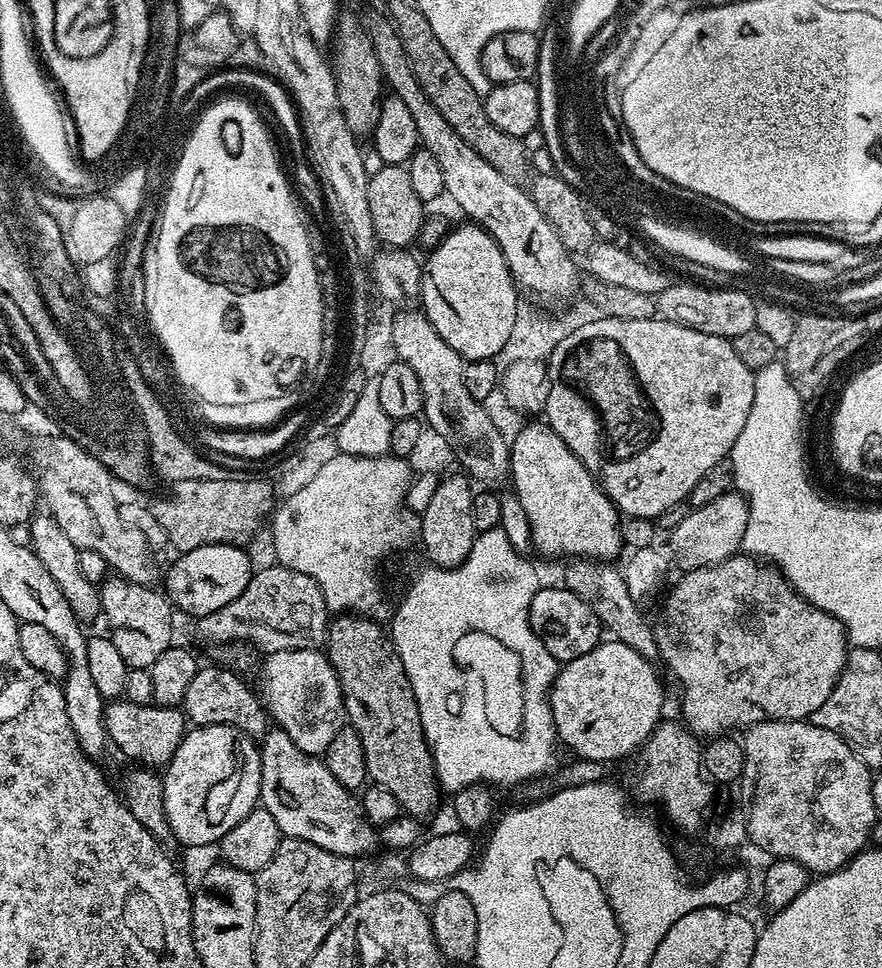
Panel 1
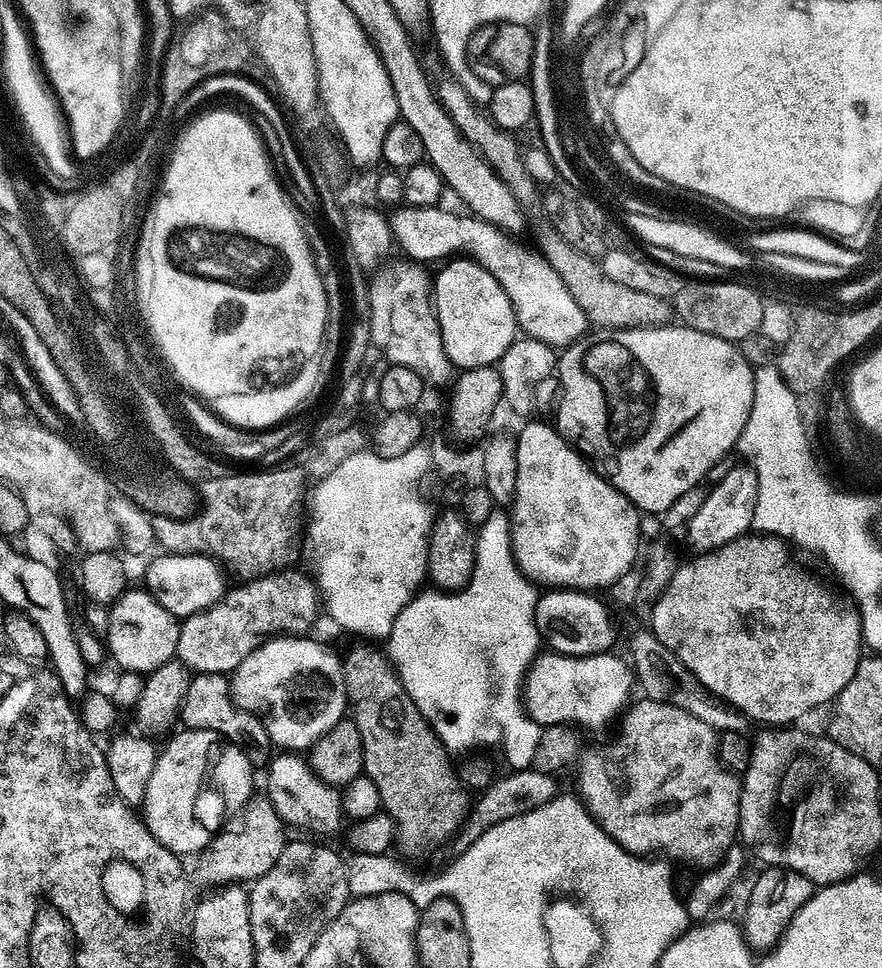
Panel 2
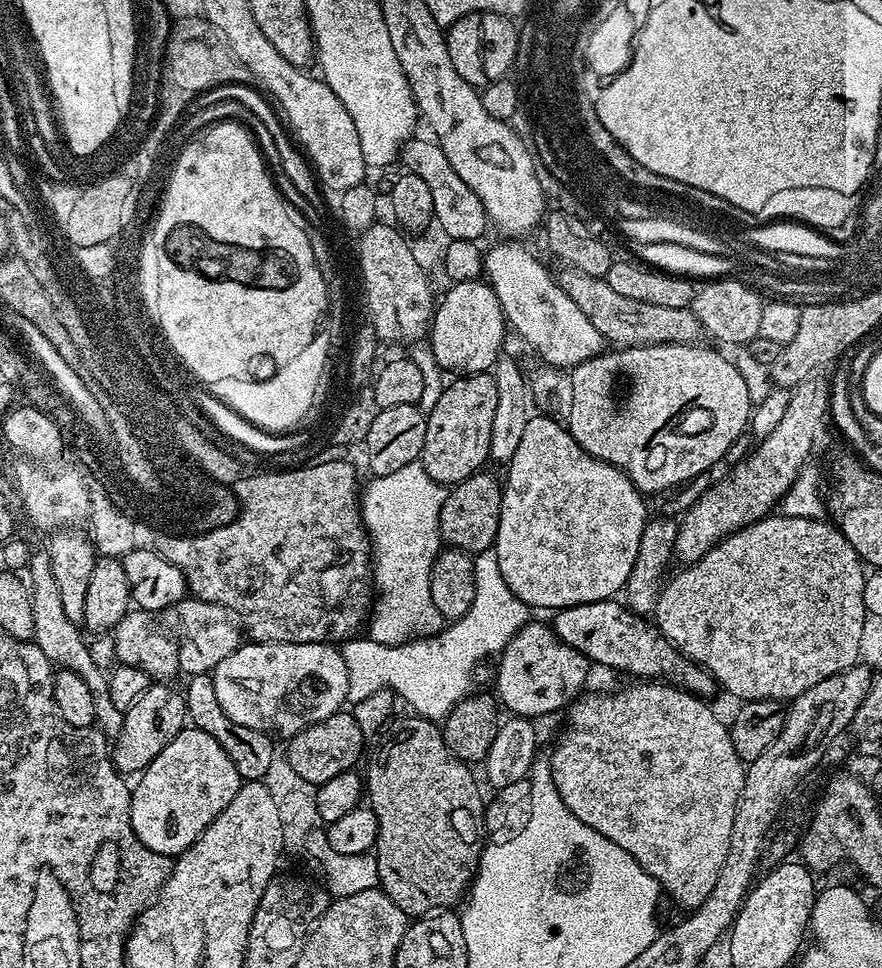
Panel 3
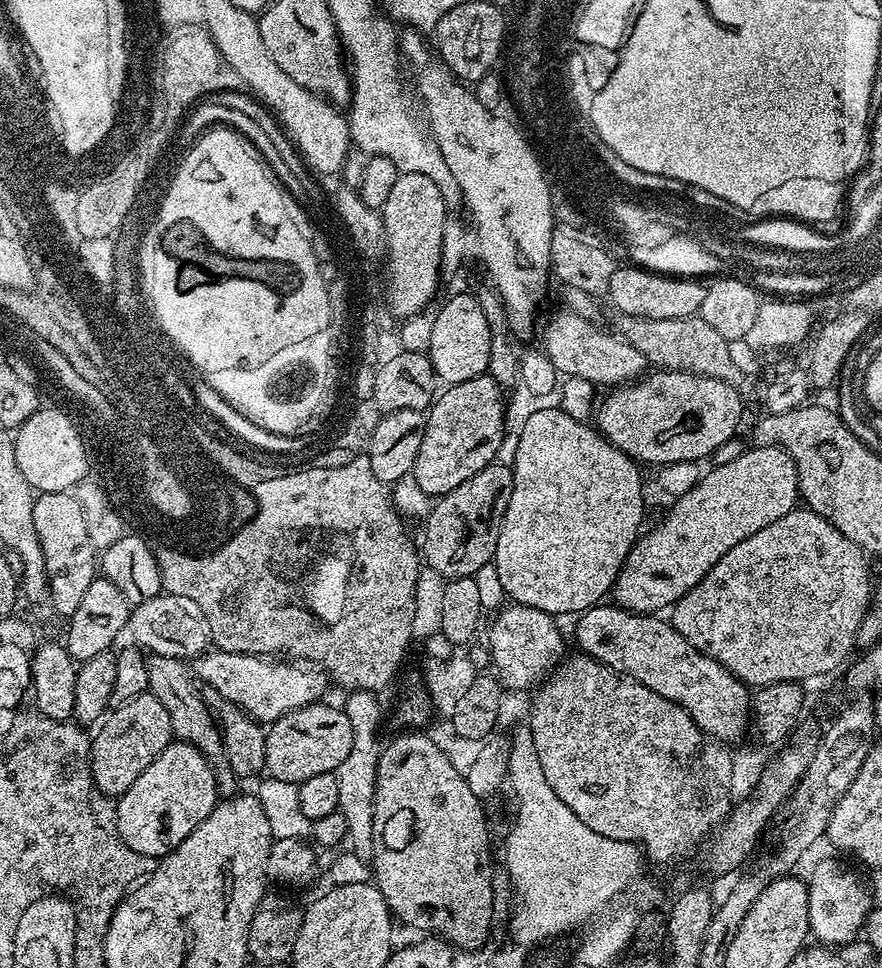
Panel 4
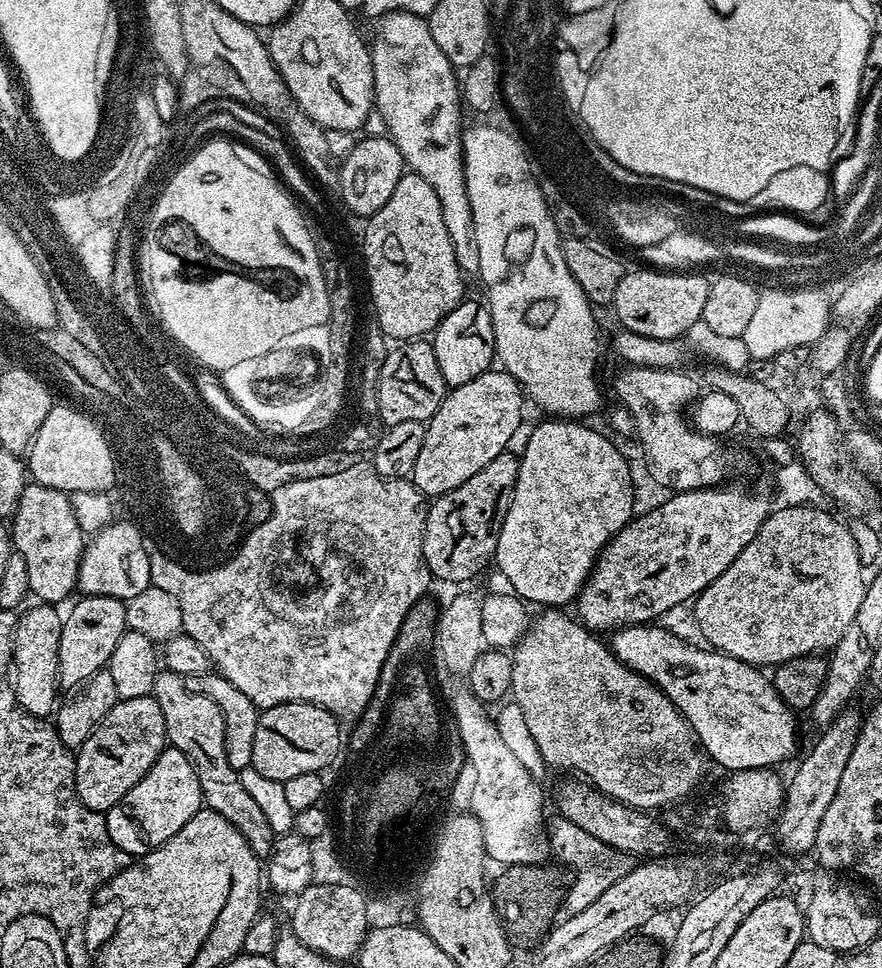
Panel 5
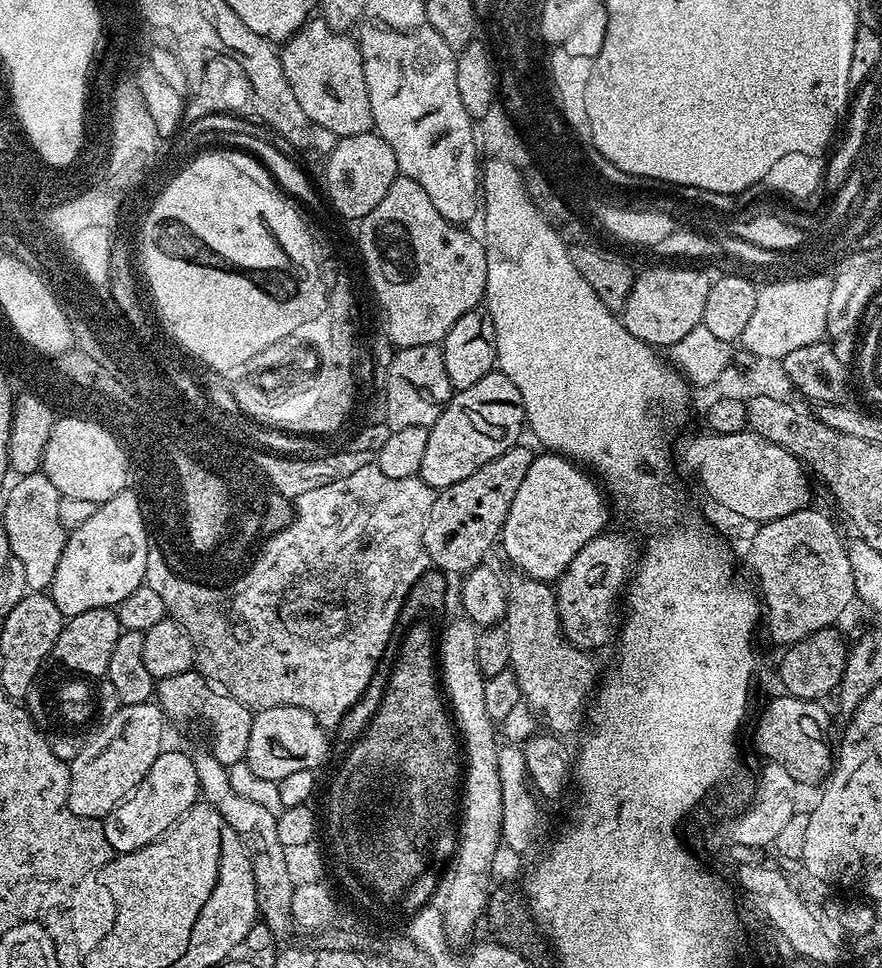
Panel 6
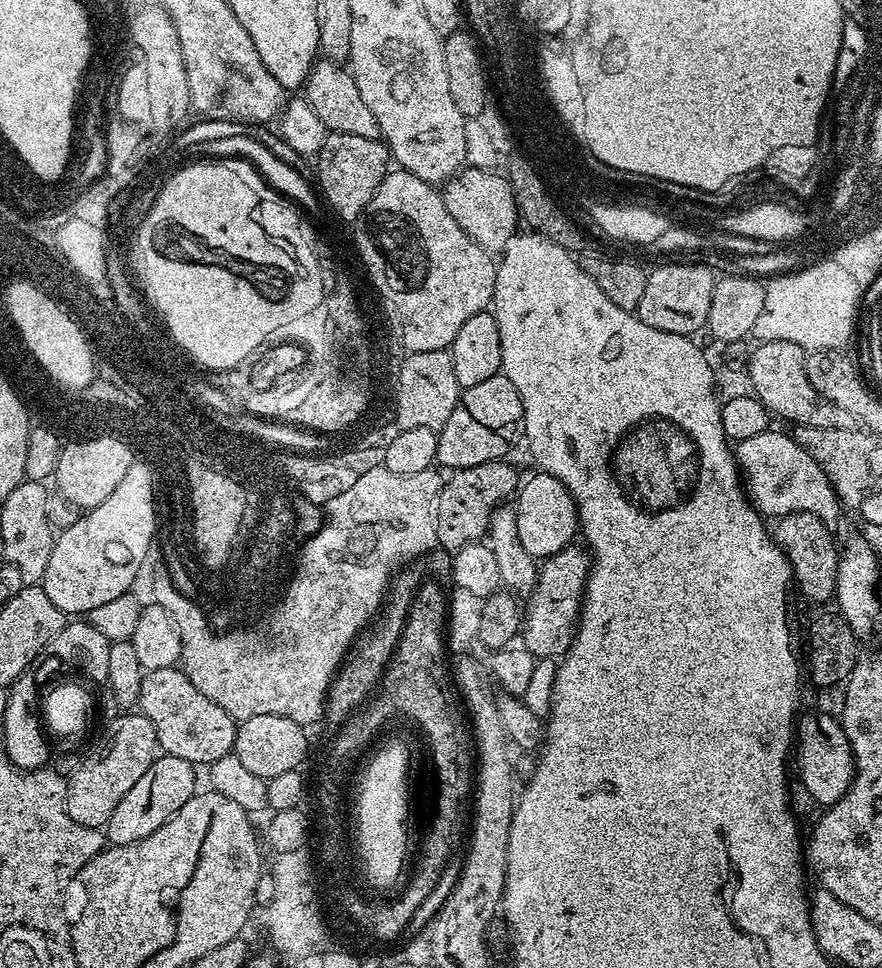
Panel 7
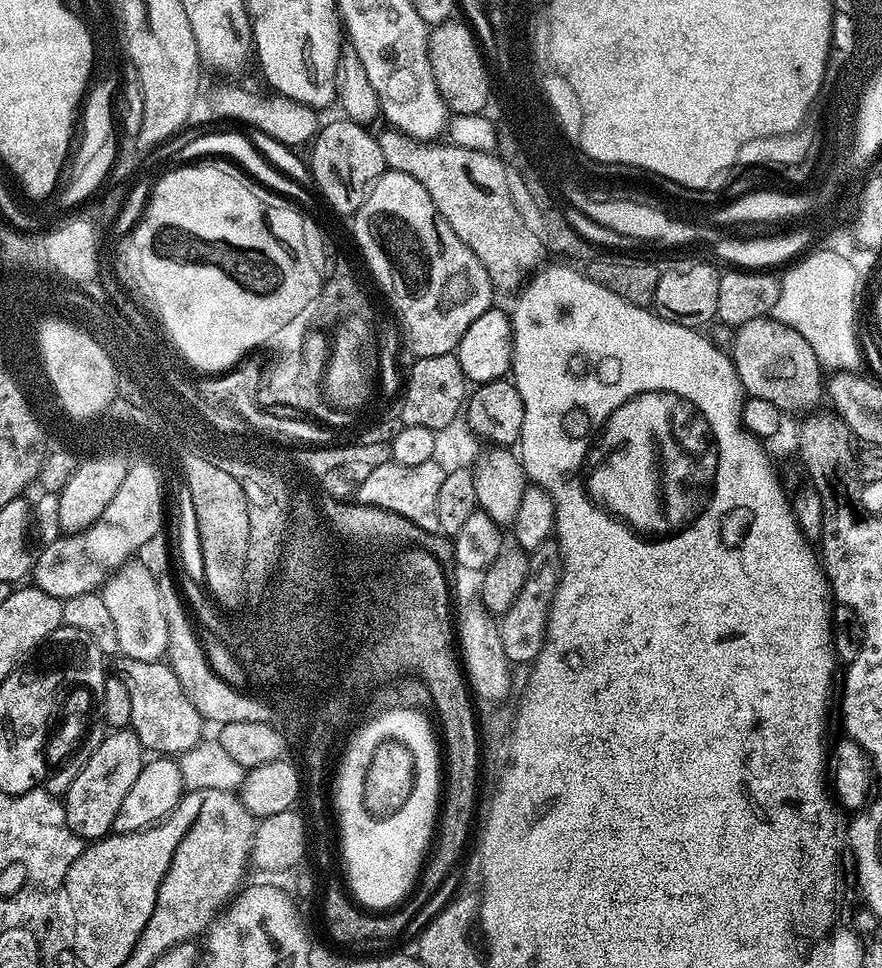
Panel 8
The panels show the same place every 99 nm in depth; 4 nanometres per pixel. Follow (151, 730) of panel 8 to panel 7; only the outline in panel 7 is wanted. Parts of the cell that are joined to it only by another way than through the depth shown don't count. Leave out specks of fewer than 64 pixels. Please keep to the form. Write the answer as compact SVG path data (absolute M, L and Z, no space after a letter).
M179 667L145 671L138 708L142 715L154 722L156 742L165 756L182 758L194 766L209 766L236 747L237 721L226 714L222 706L201 694L198 686L194 686Z

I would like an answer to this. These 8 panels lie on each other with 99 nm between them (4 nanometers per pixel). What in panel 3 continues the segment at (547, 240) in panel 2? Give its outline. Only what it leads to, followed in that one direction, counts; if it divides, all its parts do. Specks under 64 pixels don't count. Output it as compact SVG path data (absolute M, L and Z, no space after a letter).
M569 267L563 271L558 276L560 288L570 294L570 302L574 302L574 306L578 306L578 310L590 318L598 334L602 334L609 345L637 348L655 344L694 344L701 339L699 336L702 336L702 329L691 307L654 306L651 302L638 302L635 298L625 298L616 293L603 276L582 274L578 269Z

